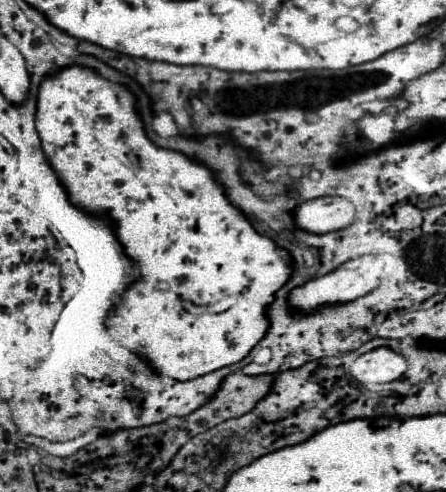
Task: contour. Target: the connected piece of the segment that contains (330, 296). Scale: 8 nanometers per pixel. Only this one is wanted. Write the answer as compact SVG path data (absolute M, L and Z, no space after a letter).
M363 255L363 257L357 257L357 259L351 259L351 261L343 263L341 267L333 269L325 277L311 279L303 287L293 289L291 295L289 295L289 303L295 309L307 311L307 313L315 311L319 305L325 305L325 303L347 303L347 301L353 301L353 299L363 297L363 295L371 293L373 289L377 289L379 279L381 279L381 261L379 261L379 257L377 255Z

